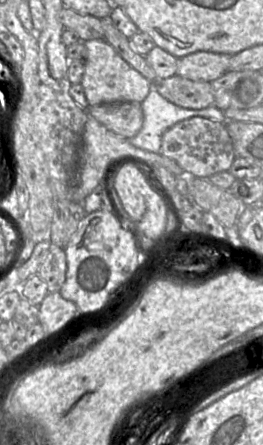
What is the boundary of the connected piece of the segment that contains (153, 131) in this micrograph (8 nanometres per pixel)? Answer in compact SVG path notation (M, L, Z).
M154 87L141 103L144 122L139 133L130 139L135 147L160 153L162 136L172 126L191 117L204 117L227 122L224 111L211 105L204 109L189 109L177 106L163 96Z

